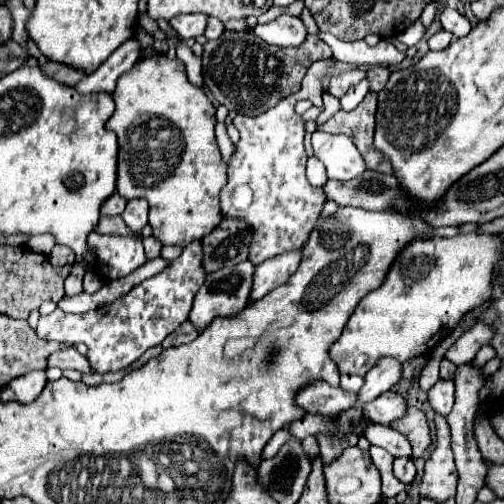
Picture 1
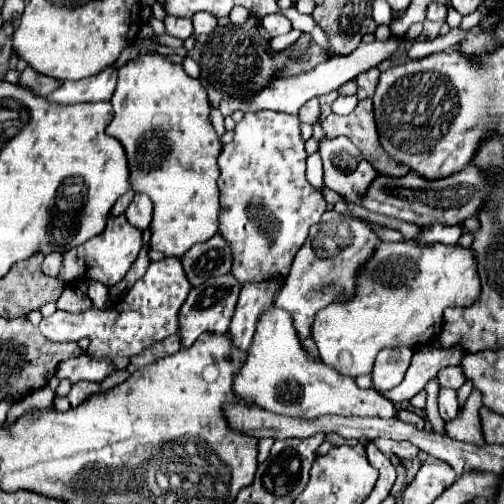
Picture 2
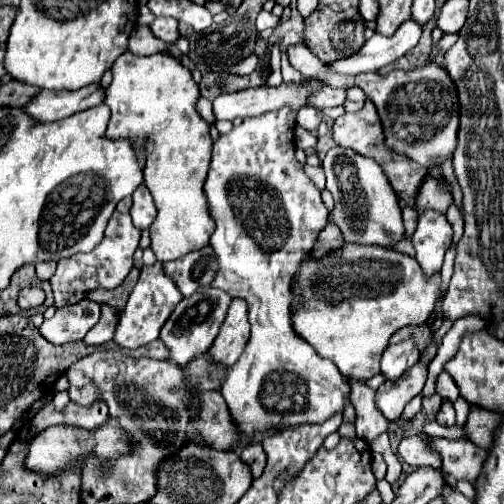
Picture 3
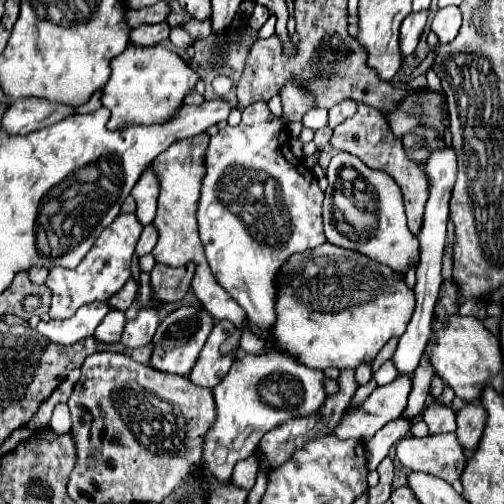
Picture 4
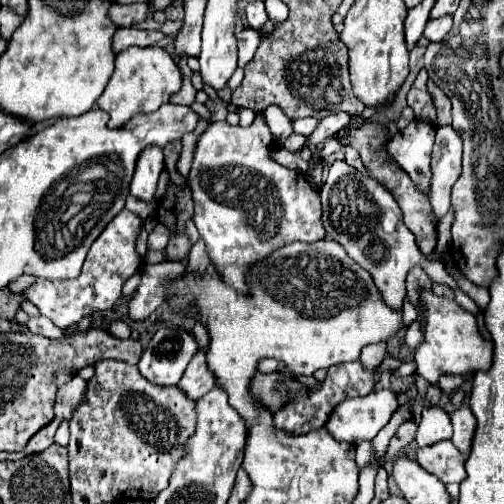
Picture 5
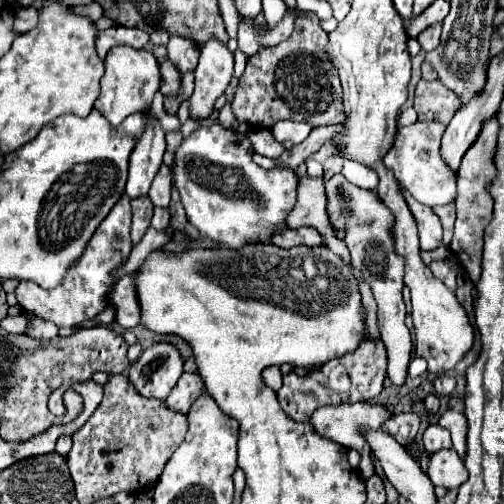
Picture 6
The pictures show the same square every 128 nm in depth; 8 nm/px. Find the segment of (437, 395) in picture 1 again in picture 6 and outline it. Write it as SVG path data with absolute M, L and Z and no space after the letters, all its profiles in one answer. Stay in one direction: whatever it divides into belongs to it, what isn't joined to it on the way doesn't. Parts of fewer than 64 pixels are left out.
M438 422L430 424L424 434L422 434L422 442L424 442L424 450L426 452L438 452L442 448L452 448L452 440L450 440L450 432L446 428L440 428Z

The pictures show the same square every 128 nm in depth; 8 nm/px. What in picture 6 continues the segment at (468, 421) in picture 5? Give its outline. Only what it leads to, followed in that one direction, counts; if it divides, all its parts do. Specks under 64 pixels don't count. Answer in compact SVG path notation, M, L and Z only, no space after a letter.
M446 410L440 420L438 420L440 426L448 428L450 434L452 434L452 442L454 442L454 450L458 452L460 458L464 458L466 454L466 430L468 430L468 422L466 422L466 416L458 410Z

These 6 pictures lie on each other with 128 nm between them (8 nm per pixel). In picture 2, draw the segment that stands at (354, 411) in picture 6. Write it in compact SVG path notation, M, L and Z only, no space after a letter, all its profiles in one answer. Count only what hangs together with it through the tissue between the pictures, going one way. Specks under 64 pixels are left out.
M422 346L414 352L410 368L402 380L400 386L384 392L388 400L394 404L410 400L416 396L432 378L436 378L438 370L444 366L460 366L460 360L464 360L466 350L462 346L452 348L434 348L434 346Z

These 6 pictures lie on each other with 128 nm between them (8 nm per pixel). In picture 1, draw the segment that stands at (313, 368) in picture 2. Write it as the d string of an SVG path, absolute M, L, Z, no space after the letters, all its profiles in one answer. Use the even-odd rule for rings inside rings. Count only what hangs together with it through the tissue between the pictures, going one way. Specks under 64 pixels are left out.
M316 382L316 384L308 384L296 398L296 404L300 404L304 410L308 410L310 414L322 414L322 416L330 416L336 414L336 410L344 410L346 406L354 406L356 394L348 394L344 392L340 386L334 388L326 382ZM388 390L364 406L364 416L376 424L388 426L394 420L406 416L406 410L408 410L406 398L396 390Z

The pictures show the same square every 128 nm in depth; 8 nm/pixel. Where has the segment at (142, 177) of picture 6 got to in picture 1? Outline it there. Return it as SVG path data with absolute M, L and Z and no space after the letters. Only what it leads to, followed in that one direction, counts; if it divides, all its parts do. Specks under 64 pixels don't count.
M142 198L130 200L122 218L128 224L128 228L132 228L134 232L140 232L148 222L148 202Z

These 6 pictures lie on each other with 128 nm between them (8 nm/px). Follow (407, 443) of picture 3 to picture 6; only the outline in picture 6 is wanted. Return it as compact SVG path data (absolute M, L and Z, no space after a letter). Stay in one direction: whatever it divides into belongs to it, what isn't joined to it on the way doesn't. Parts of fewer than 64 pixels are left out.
M450 448L450 450L440 450L436 454L430 454L428 476L436 486L444 486L452 490L468 480L468 470L462 458L456 454L456 450Z

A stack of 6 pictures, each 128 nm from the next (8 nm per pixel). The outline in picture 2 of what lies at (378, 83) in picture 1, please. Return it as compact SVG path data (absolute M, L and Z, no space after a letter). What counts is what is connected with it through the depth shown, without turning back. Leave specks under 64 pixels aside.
M372 68L368 72L362 72L356 82L358 82L358 98L370 98L376 90L376 84L378 84L378 78L380 78L380 70L378 68Z

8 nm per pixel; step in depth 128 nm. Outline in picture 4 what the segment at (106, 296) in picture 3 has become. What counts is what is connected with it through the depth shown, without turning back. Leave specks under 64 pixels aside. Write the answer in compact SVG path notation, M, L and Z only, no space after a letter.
M130 278L130 280L124 284L124 288L122 288L122 290L112 298L112 300L108 300L106 304L108 304L110 308L116 308L116 310L126 312L126 310L130 308L130 304L134 302L136 290L138 290L138 284L136 284L136 280L134 280L134 278Z

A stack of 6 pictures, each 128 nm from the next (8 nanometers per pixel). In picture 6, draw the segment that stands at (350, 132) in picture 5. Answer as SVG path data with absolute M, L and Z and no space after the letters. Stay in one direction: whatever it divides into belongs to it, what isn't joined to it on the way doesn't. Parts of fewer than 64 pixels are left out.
M402 190L402 196L408 202L408 208L412 212L412 216L416 218L416 226L418 226L418 236L420 236L420 248L422 250L434 250L442 244L442 226L438 216L424 204L420 204L418 200L412 200L412 196L408 196L408 192Z

